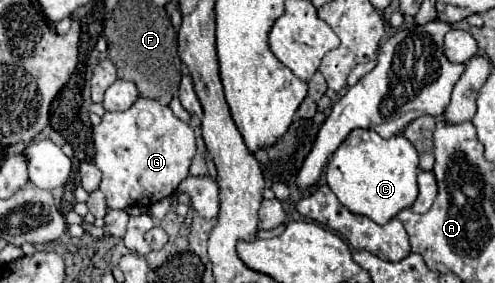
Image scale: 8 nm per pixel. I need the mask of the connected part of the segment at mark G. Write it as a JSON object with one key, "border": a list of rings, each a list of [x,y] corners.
{"border":[[[139,97],[127,111],[119,113],[105,113],[101,117],[101,125],[93,129],[93,145],[95,145],[95,165],[101,169],[103,179],[99,189],[107,197],[107,207],[111,209],[125,209],[133,205],[153,205],[163,197],[169,197],[181,179],[189,175],[191,159],[195,157],[195,133],[189,123],[181,121],[173,115],[167,105],[161,105],[155,99]]]}

